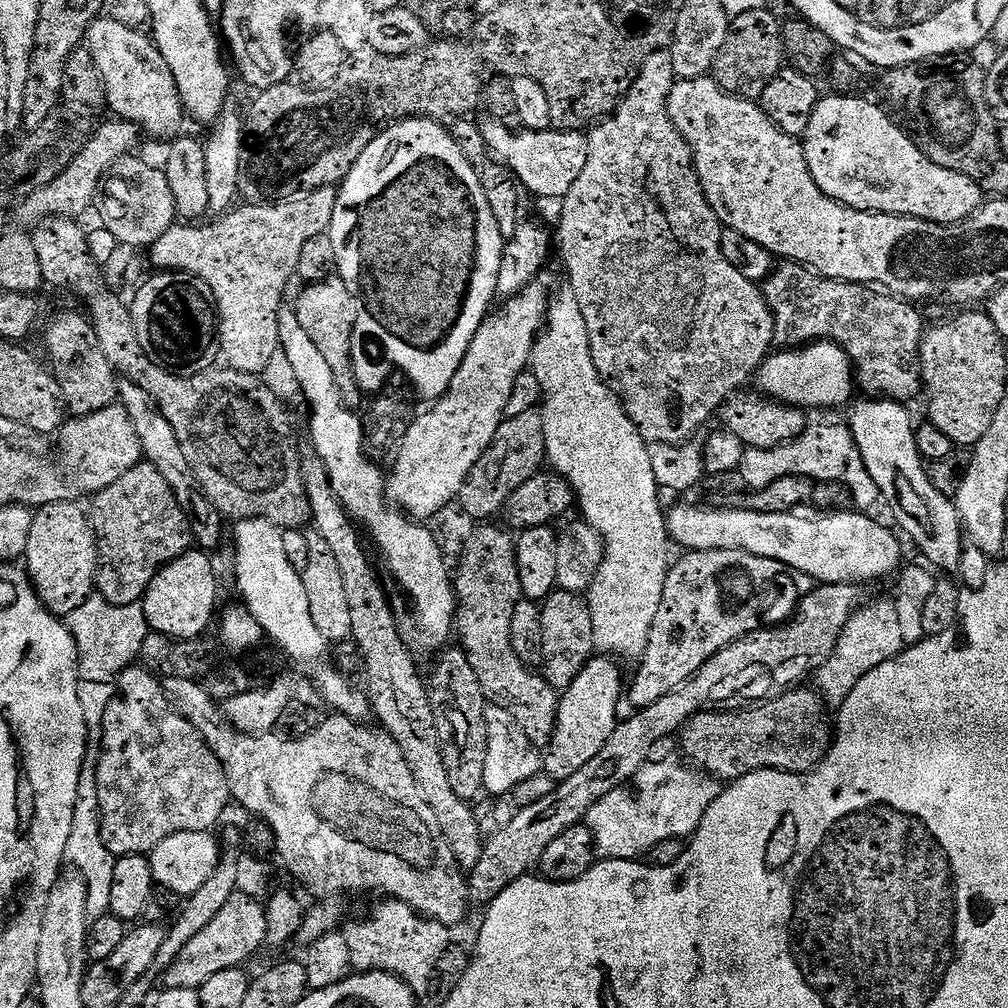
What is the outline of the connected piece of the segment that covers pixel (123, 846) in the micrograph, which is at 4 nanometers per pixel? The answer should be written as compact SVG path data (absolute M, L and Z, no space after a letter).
M143 666L127 668L115 685L116 693L110 702L110 710L106 710L106 718L100 724L100 731L98 733L98 743L100 746L98 802L100 803L102 842L106 842L106 850L110 850L110 854L117 858L133 854L148 854L151 853L154 846L158 846L158 842L162 842L162 838L170 838L170 834L212 832L215 829L215 824L223 818L228 804L230 805L228 783L226 782L224 768L220 765L220 759L216 757L214 750L210 750L210 746L204 741L202 734L198 734L198 730L194 730L194 726L190 726L190 722L186 722L186 718L182 718L182 714L176 712L172 703L168 700L168 695L164 692L163 683L149 669Z

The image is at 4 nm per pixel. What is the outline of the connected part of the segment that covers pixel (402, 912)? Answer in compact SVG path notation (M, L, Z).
M388 898L383 902L372 916L365 920L349 919L343 925L350 962L356 972L388 972L397 976L417 998L424 998L428 991L433 991L438 958L450 943L449 925L421 916L400 900Z

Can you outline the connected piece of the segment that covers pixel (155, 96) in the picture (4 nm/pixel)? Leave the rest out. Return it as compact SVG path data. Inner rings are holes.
M101 18L88 27L86 47L104 83L107 107L112 107L119 119L152 136L172 138L181 131L180 123L186 120L186 113L176 80L170 66L166 66L166 58L162 58L143 31L122 26L122 22L111 18Z

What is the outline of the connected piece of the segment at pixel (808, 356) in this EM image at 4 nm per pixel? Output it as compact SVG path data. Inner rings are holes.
M830 340L809 342L791 350L776 350L760 366L759 391L763 395L798 408L836 408L852 396L854 369L852 360L839 344Z

